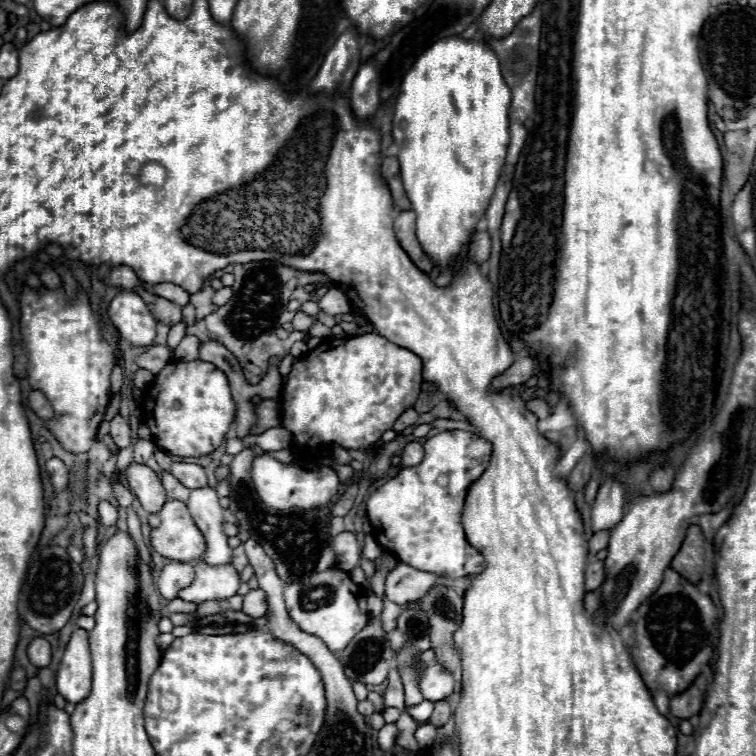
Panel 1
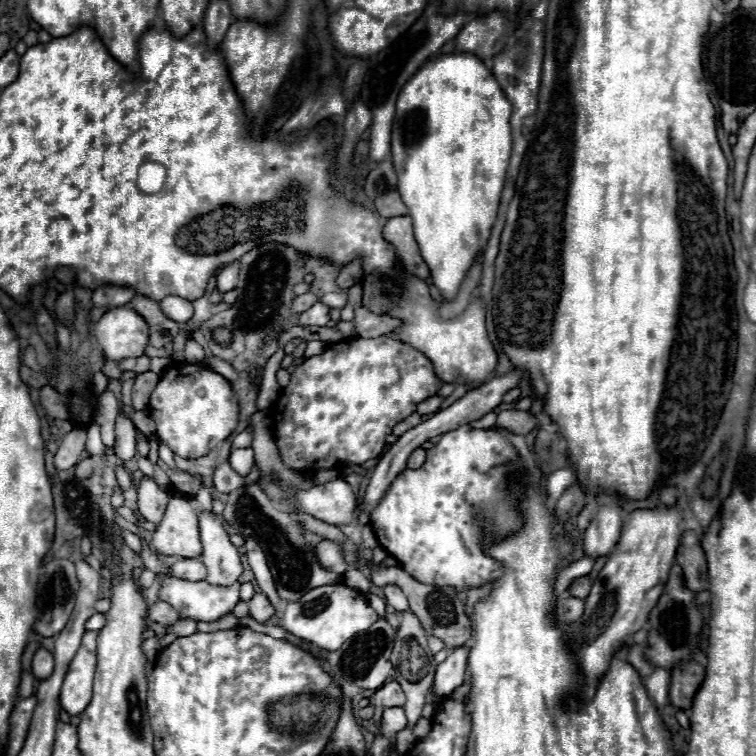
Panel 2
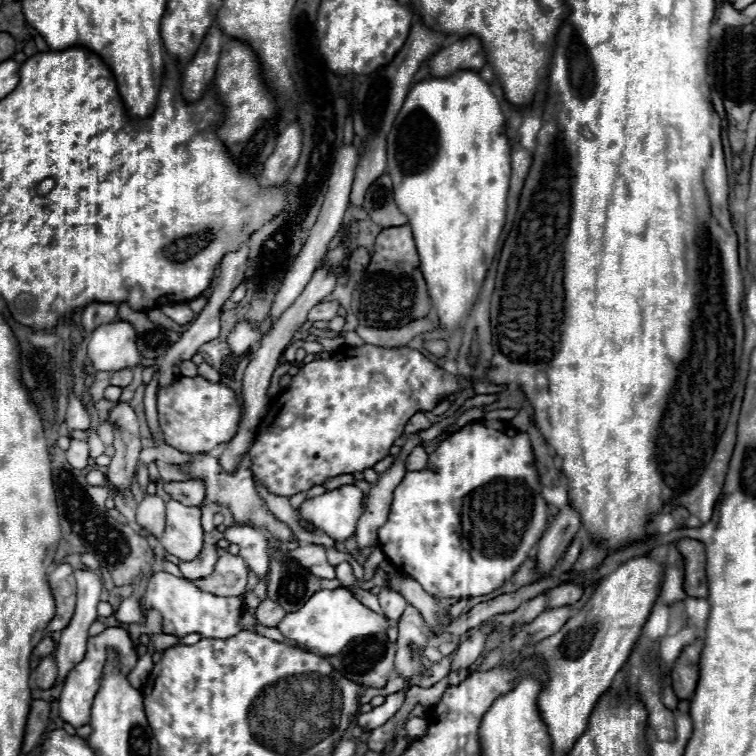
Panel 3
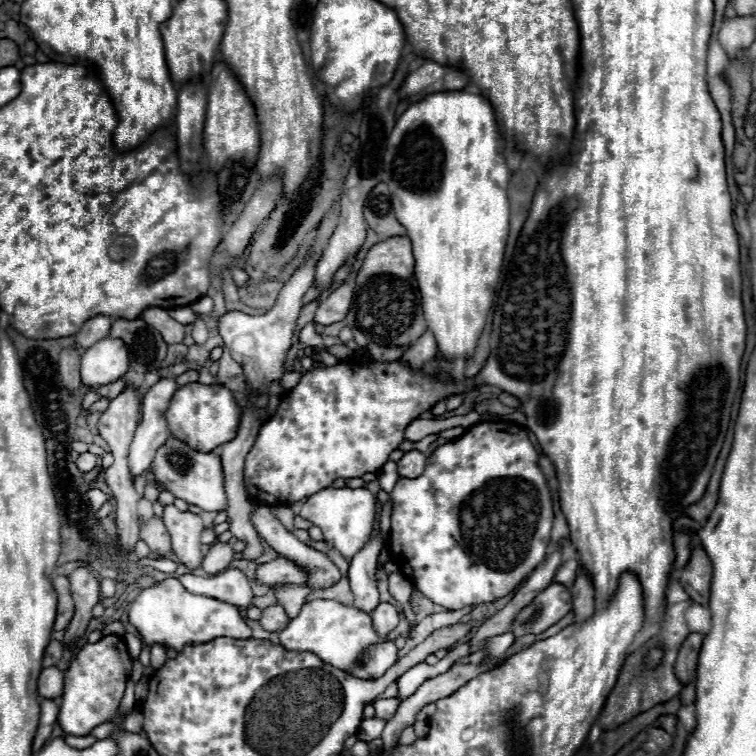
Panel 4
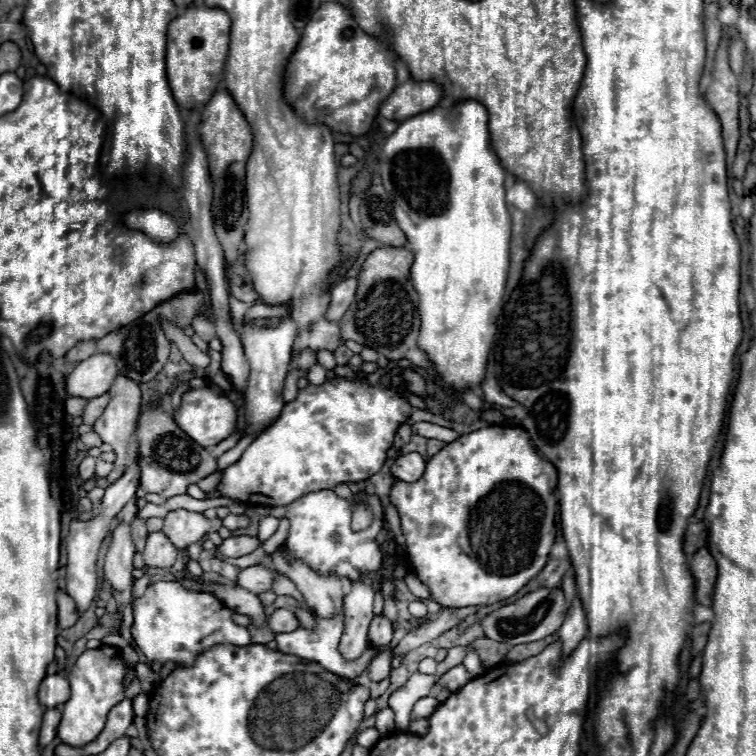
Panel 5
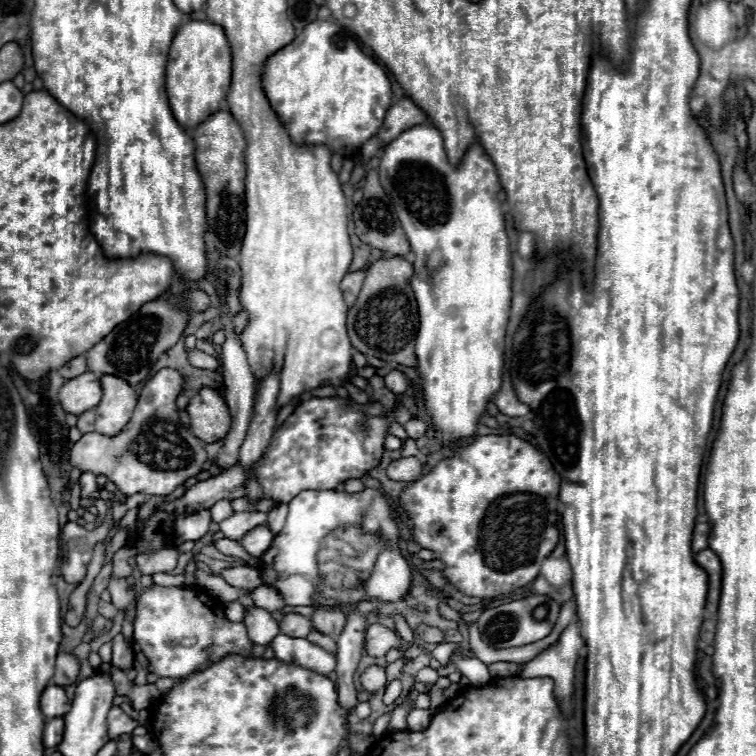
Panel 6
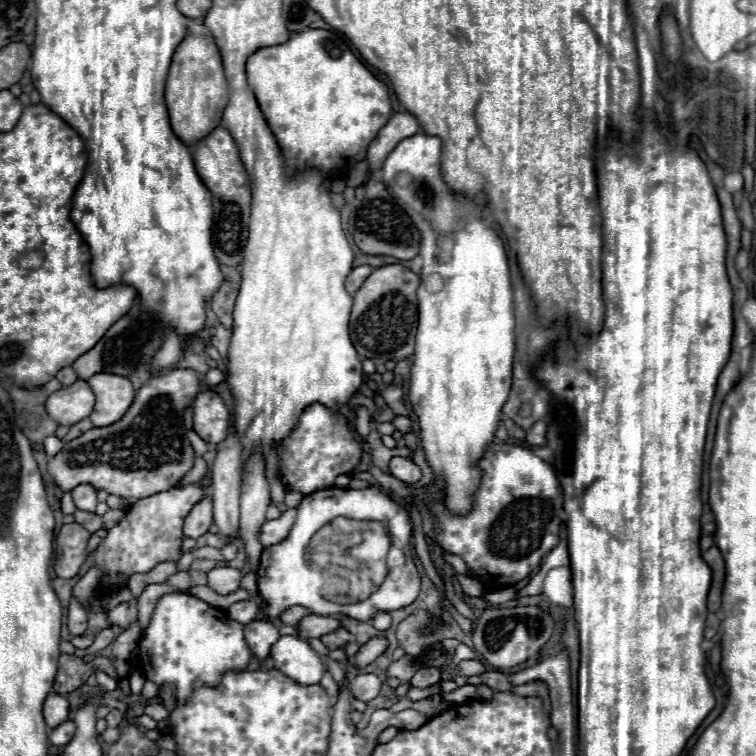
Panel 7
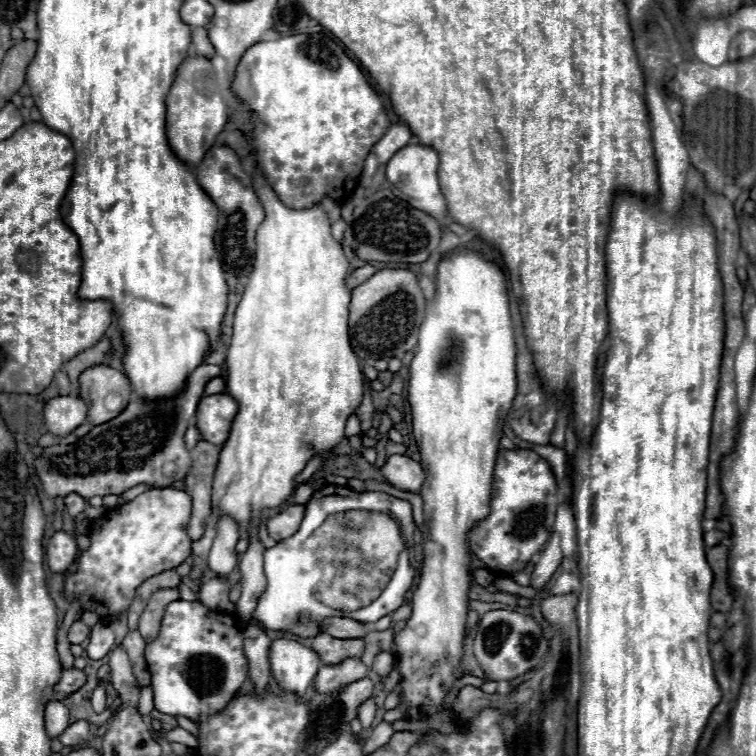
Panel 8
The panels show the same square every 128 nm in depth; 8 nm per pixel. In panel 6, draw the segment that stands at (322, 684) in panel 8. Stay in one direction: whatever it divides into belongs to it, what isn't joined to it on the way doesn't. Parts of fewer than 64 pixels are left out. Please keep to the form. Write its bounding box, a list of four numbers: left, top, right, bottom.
[366,624,400,656]

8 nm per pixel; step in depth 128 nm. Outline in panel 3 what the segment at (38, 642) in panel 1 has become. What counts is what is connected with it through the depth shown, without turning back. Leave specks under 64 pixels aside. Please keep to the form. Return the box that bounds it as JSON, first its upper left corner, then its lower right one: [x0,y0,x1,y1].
[34,656,56,688]

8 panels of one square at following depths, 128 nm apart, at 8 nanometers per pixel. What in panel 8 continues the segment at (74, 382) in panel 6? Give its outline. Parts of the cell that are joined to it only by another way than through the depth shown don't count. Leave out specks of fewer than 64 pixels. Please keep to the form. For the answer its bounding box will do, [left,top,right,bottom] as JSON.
[44,396,88,436]

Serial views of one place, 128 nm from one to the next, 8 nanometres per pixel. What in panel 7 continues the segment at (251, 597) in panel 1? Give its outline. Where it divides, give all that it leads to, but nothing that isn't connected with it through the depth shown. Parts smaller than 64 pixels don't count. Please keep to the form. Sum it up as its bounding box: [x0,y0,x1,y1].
[296,614,340,638]

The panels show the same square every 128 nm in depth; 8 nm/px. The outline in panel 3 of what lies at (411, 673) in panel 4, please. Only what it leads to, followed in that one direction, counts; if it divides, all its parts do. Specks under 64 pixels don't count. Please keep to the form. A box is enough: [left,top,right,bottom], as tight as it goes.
[358,688,406,730]

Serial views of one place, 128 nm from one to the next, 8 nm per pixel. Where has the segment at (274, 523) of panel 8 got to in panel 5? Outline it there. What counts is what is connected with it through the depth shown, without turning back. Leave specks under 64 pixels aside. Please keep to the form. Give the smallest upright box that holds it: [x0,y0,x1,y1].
[218,536,262,558]

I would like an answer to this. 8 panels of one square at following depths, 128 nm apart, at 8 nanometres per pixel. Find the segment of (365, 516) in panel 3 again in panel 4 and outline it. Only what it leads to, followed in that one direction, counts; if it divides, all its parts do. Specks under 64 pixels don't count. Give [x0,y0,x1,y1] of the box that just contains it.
[348,532,384,614]

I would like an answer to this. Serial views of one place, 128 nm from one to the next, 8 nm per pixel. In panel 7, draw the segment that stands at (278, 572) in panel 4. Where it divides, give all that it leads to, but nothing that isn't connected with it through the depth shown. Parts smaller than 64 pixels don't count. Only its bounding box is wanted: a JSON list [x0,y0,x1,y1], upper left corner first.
[208,568,242,594]

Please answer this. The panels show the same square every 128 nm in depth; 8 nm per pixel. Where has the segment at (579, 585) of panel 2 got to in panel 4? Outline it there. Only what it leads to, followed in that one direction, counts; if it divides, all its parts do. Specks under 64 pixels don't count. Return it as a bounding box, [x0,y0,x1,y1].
[512,582,572,636]

